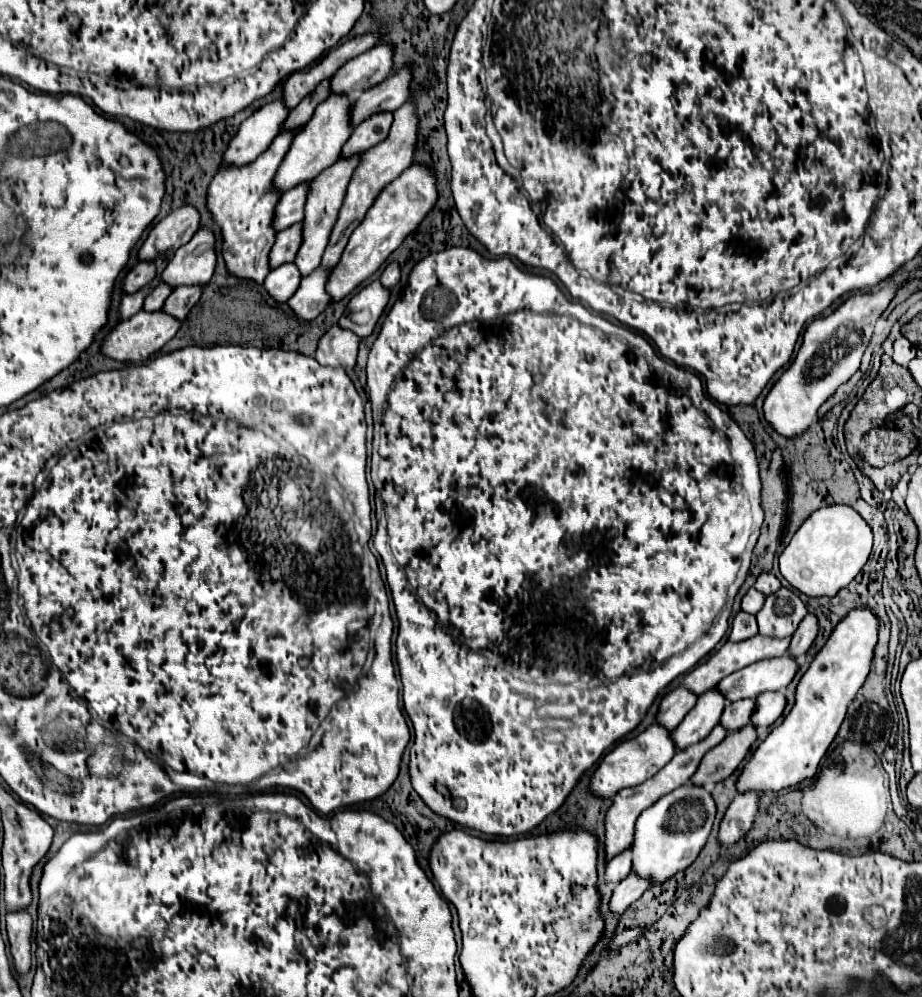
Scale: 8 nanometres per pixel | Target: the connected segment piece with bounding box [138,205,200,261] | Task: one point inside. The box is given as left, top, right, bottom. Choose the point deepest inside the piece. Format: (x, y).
(177, 229)

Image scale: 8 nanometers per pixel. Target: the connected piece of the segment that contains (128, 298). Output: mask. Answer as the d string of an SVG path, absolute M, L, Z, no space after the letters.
M142 289L142 291L136 291L134 295L124 295L124 299L122 299L122 305L120 305L120 315L122 315L122 319L130 319L134 313L138 313L140 309L142 309L142 303L144 303L144 299L146 299L146 289Z

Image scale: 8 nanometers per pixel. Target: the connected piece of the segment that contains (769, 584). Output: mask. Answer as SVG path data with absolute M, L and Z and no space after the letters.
M760 573L758 575L758 579L756 579L756 583L754 583L754 587L758 589L758 591L762 591L764 595L770 595L770 593L774 593L774 591L778 591L780 589L780 579L774 575L774 573Z

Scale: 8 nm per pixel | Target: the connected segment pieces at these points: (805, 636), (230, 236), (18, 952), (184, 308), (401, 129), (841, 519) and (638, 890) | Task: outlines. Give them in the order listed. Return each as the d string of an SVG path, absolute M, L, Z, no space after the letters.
M808 613L802 619L802 623L798 625L796 633L792 635L792 643L790 643L790 649L788 649L790 655L794 655L794 657L804 655L808 651L808 647L812 645L816 635L818 635L818 619L816 619L814 613Z
M298 129L282 131L272 141L272 145L262 155L258 155L254 163L242 167L222 165L210 183L208 209L214 213L214 219L222 229L222 253L226 259L226 267L236 277L246 277L262 283L270 273L270 247L274 247L276 239L276 231L272 227L274 207L282 197L282 191L278 191L272 183L286 151L290 149L290 143L294 141L294 133L298 133Z
M26 909L6 913L8 923L8 941L10 953L14 957L14 965L18 973L26 973L30 969L30 947L32 947L32 917Z
M186 285L186 287L176 287L172 291L172 295L166 299L164 303L164 311L174 315L176 319L186 319L186 315L190 313L190 309L196 305L196 301L202 295L202 287L198 285Z
M416 101L404 103L400 109L394 111L394 123L392 123L390 135L382 143L378 143L378 145L374 145L372 149L366 151L362 163L358 165L358 169L352 175L344 205L340 209L340 217L334 225L334 231L330 235L330 243L328 243L326 253L322 257L322 265L330 267L330 265L338 263L338 259L342 257L342 251L346 249L346 241L350 239L352 231L362 223L366 211L370 209L370 205L374 203L378 193L388 183L392 183L404 169L408 169L414 163L414 151L416 151L416 143L418 143L418 129L420 129L420 119L416 115Z
M826 505L810 515L780 555L780 573L796 589L810 597L834 597L860 573L872 553L870 525L846 505Z
M630 873L626 879L622 879L610 899L610 909L616 913L624 913L626 907L630 907L636 899L642 897L642 893L650 889L650 883L646 879L638 879L634 873Z

